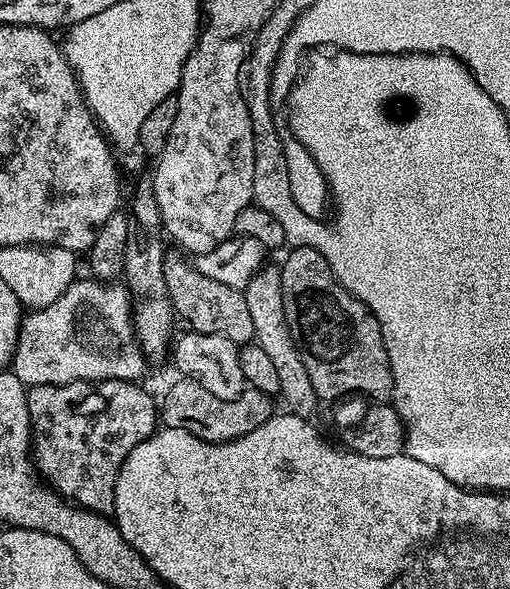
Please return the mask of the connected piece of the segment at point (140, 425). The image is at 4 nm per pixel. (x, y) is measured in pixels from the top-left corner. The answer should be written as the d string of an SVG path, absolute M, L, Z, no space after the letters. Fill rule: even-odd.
M105 380L104 382L70 382L64 386L32 386L27 392L29 404L29 420L31 421L31 436L33 439L33 461L37 467L37 473L52 490L56 490L68 502L82 506L85 510L91 510L94 514L111 516L115 513L115 481L119 475L121 464L137 444L141 444L146 438L151 437L157 429L157 402L151 399L147 390L142 390L139 382L122 382L121 380Z

